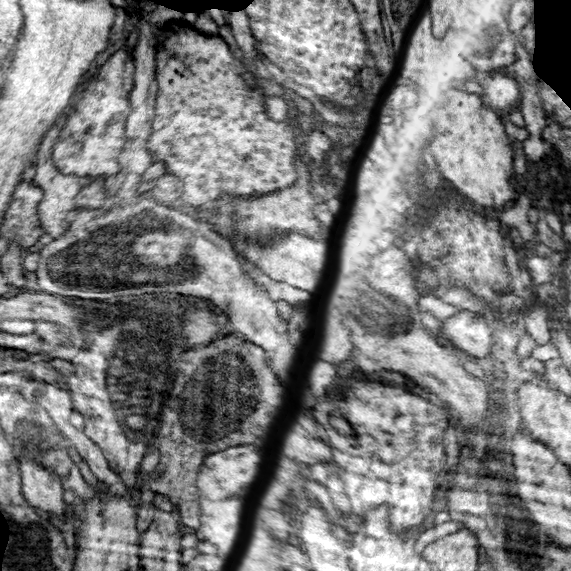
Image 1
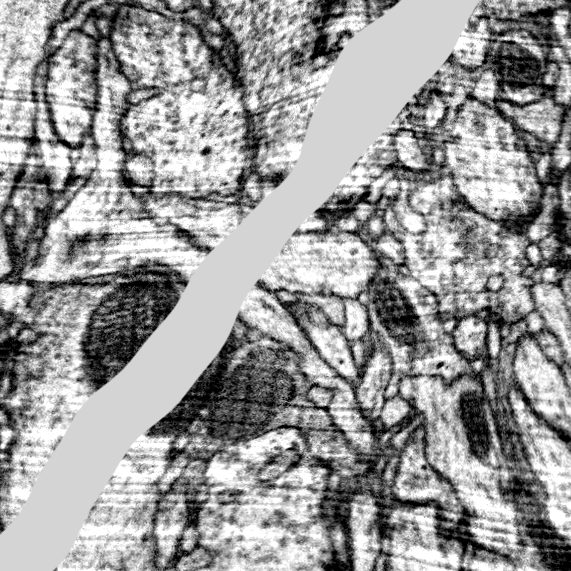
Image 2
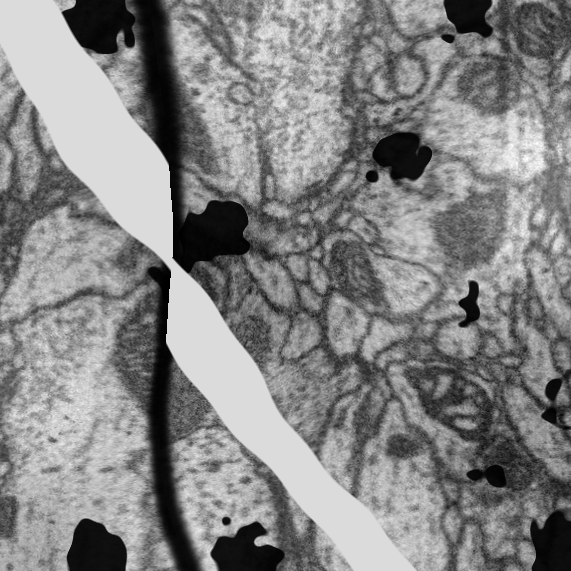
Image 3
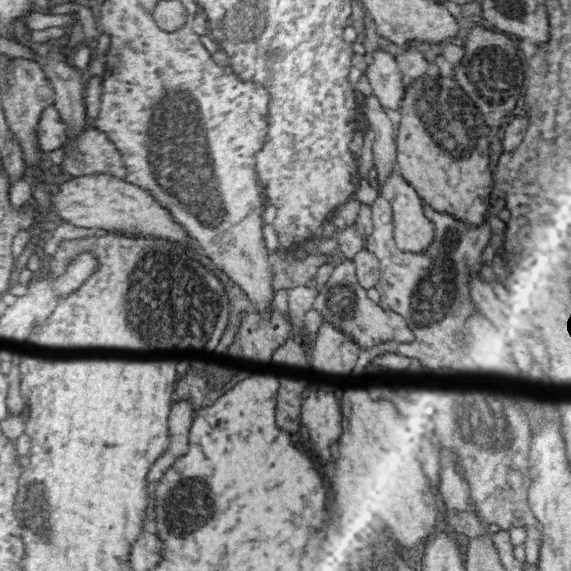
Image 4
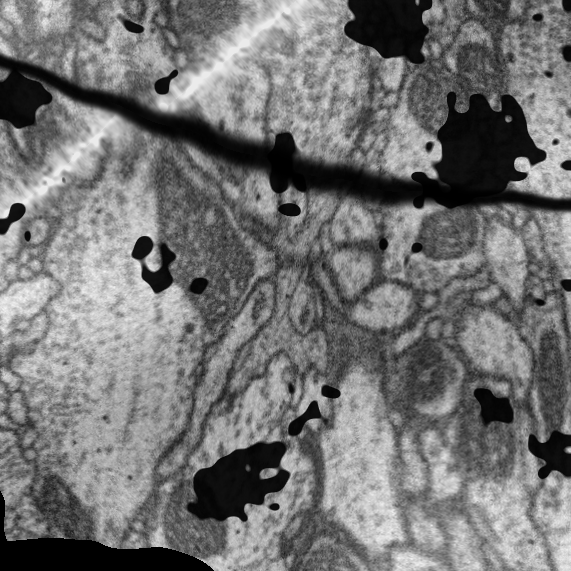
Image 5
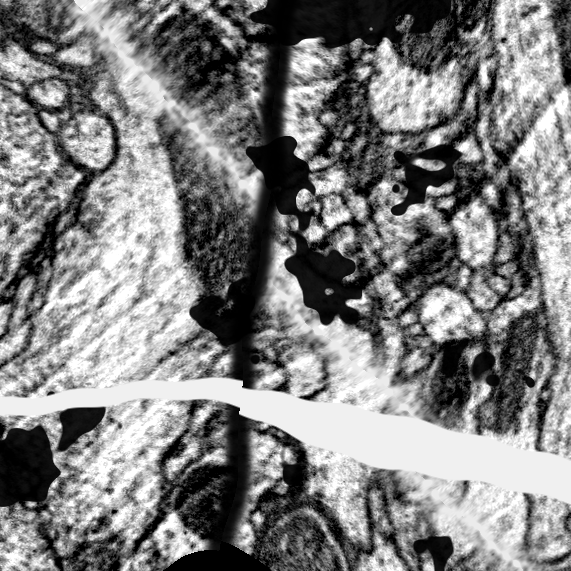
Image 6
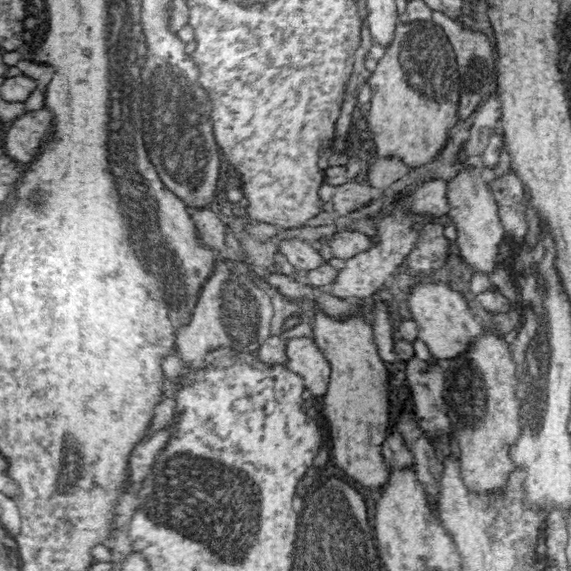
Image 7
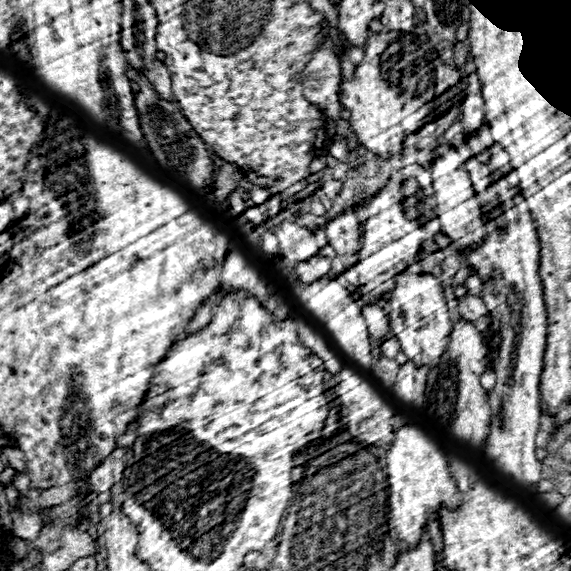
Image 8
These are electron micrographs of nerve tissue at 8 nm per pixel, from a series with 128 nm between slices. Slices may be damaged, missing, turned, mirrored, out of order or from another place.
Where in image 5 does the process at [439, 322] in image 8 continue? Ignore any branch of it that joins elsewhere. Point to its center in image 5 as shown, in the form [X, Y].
[493, 343]

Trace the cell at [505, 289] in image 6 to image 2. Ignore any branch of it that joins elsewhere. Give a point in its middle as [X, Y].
[550, 344]

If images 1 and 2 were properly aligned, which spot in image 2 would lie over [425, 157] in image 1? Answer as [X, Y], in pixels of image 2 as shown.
[452, 178]

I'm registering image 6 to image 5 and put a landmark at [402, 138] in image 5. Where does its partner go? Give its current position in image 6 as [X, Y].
[400, 89]

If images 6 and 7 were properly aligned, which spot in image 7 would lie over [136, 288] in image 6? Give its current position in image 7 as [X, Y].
[86, 281]

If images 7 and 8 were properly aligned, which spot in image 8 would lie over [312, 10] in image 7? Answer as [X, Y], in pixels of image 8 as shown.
[288, 43]

